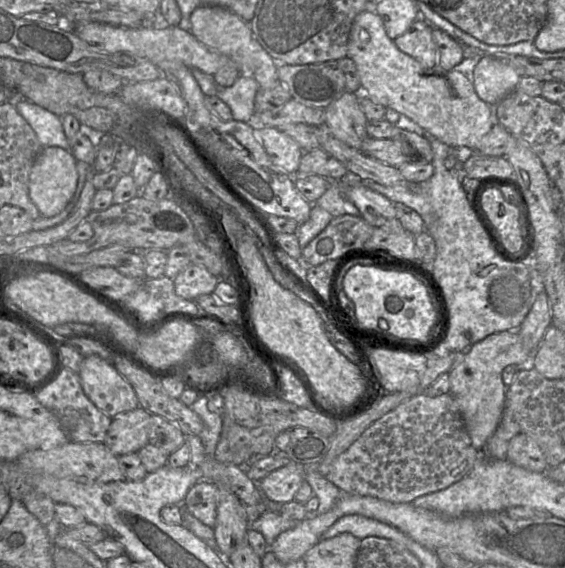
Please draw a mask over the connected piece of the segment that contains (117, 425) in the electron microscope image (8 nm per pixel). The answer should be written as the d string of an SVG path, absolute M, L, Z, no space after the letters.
M141 406L112 418L104 443L116 456L137 453L149 443L151 413Z

